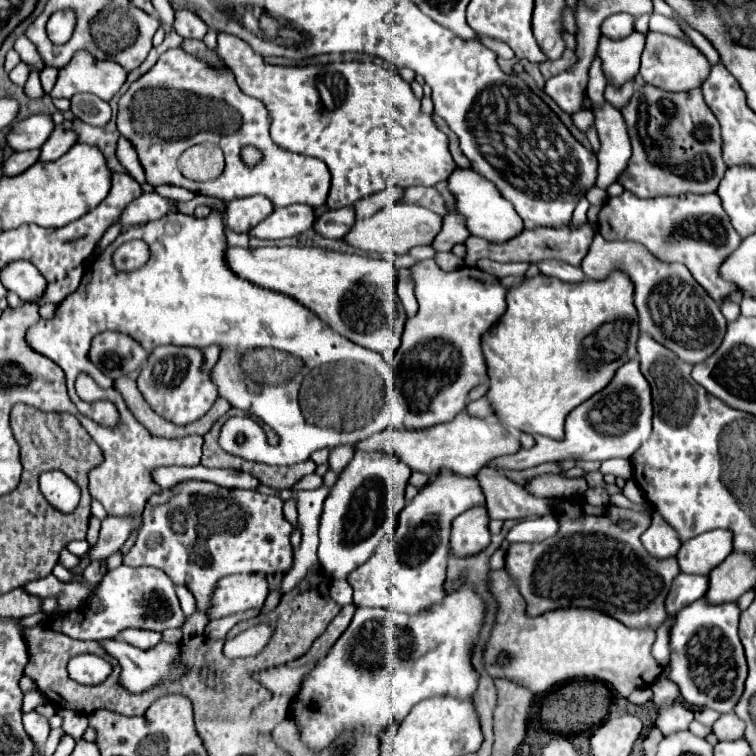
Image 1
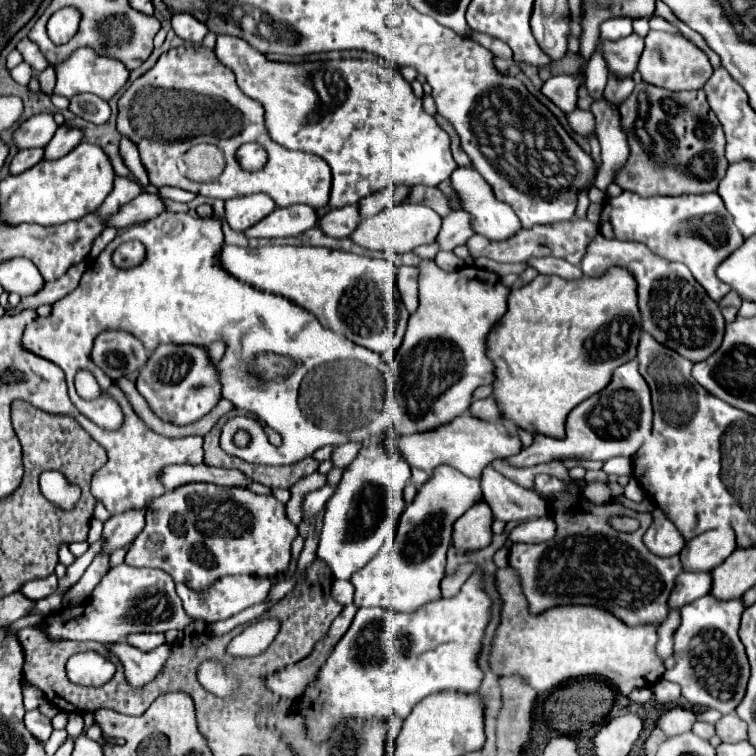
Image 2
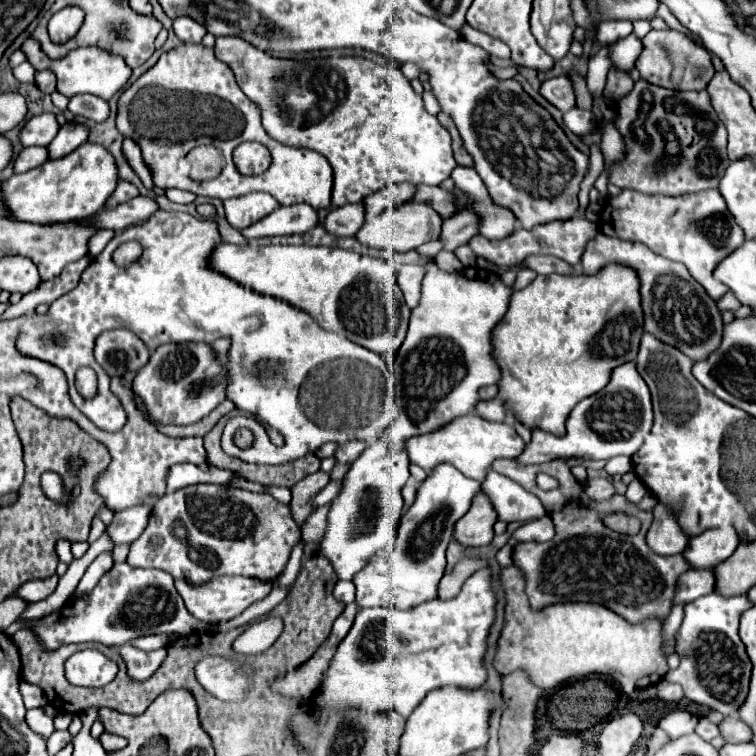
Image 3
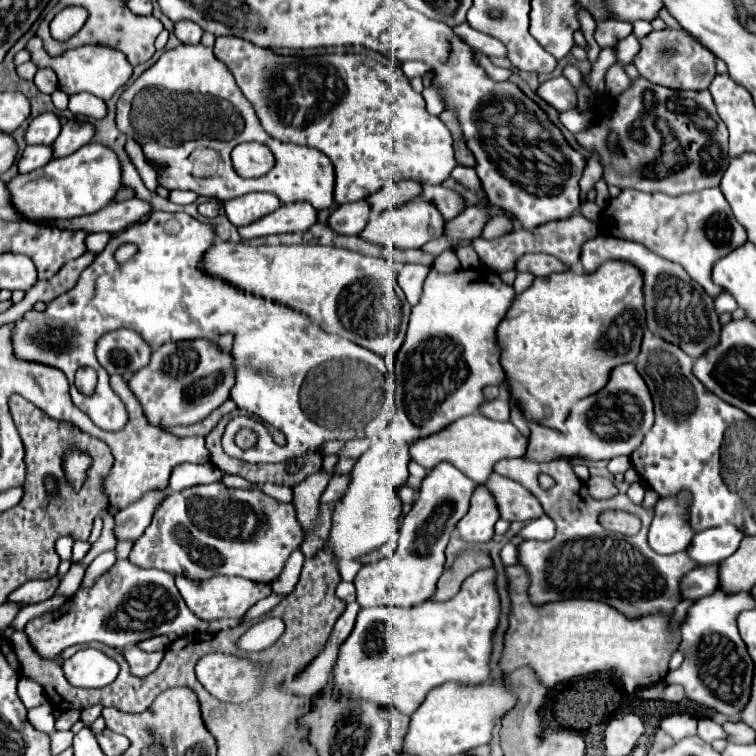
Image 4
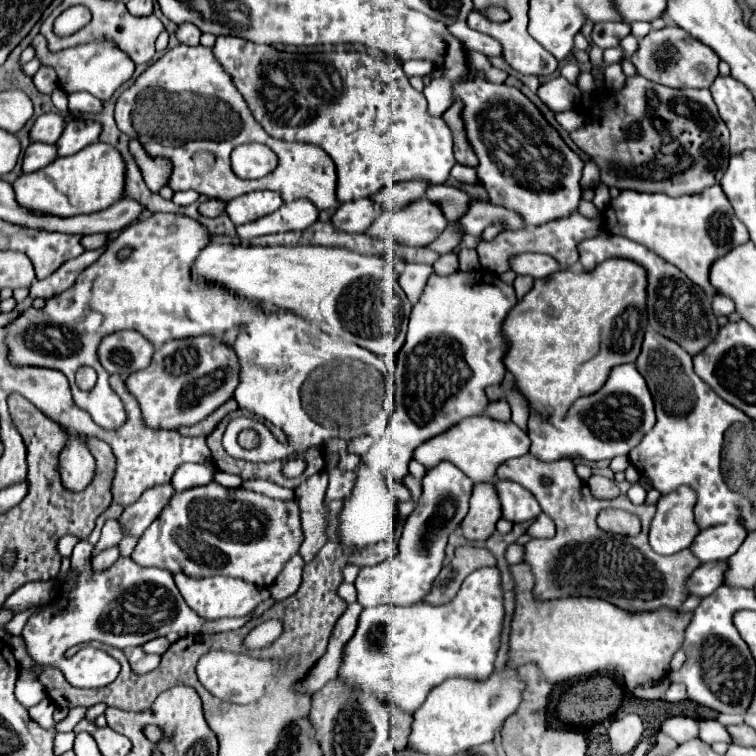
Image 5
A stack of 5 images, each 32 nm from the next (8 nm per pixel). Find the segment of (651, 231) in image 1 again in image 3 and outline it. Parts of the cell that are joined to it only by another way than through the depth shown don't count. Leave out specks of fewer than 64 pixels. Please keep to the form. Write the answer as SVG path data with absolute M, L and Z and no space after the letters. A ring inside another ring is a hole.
M622 190L620 196L616 198L608 198L604 208L600 210L600 232L612 238L620 238L620 240L632 240L632 242L642 242L646 244L652 252L674 260L674 262L682 262L684 266L688 266L692 278L704 286L704 290L708 292L708 296L712 296L712 300L720 300L720 296L724 296L728 292L728 286L718 282L714 278L714 268L720 260L724 260L730 252L734 252L746 238L744 232L740 232L740 228L734 222L734 216L728 212L724 198L720 196L718 190L712 192L696 192L696 194L684 194L678 198L672 196L644 196L640 192L630 192L630 190Z

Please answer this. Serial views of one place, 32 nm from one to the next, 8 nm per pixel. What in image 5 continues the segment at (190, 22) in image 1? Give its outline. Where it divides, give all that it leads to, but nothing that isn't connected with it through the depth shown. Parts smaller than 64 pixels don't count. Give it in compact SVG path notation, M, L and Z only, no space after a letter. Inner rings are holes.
M188 22L180 24L178 30L176 30L176 38L178 38L180 42L188 44L188 46L198 46L198 44L200 44L200 36L202 36L200 28L196 28L194 24L188 24Z

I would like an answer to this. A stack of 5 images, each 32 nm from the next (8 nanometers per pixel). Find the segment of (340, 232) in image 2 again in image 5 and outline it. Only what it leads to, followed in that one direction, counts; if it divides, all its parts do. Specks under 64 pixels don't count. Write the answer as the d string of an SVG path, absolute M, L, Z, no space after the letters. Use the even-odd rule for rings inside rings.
M362 198L356 202L346 202L340 204L340 208L332 216L332 226L340 232L364 232L372 218L376 216L374 202L370 198Z

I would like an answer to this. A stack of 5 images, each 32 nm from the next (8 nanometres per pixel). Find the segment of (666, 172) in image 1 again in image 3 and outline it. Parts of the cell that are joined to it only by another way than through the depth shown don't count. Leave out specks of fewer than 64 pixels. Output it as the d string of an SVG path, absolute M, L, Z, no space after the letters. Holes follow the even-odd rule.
M638 80L634 84L634 90L628 96L624 96L618 104L614 104L614 108L616 108L616 126L626 140L626 160L612 166L610 184L616 184L618 188L630 188L642 194L664 194L664 196L680 196L680 194L718 188L718 182L722 180L730 160L726 156L724 124L720 124L716 112L712 112L706 90L672 92L660 86L648 84L646 80ZM672 132L678 140L680 150L676 156L672 156L672 160L668 160L666 138Z

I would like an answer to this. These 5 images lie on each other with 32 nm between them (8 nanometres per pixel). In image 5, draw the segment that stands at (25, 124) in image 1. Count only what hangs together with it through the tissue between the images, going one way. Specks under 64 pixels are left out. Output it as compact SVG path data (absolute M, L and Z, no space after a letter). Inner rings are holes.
M48 112L42 114L34 120L30 128L30 142L44 142L44 144L54 144L64 128L64 120L60 114Z

